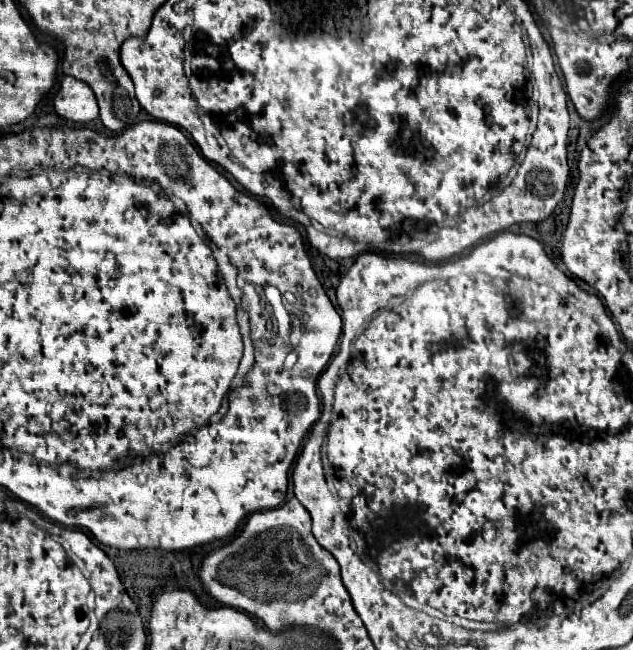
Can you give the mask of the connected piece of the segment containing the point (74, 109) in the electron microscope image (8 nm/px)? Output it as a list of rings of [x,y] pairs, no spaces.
[[[63,76],[59,90],[53,98],[53,108],[57,116],[71,122],[91,122],[99,116],[93,90],[87,88],[85,82],[73,80],[69,76]]]

